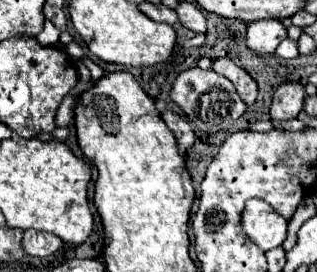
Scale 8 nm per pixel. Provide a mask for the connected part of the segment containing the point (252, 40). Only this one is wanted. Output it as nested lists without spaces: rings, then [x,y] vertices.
[[[252,21],[246,25],[246,43],[258,55],[272,55],[282,39],[286,39],[286,27],[280,21]]]

